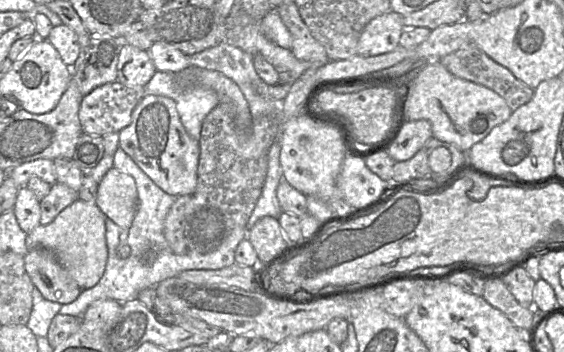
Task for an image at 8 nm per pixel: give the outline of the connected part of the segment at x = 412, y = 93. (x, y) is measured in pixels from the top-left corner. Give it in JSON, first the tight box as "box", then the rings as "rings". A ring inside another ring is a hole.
{"box":[403,61,512,151],"rings":[[[431,61],[421,69],[411,68],[403,79],[404,123],[425,119],[431,123],[433,137],[454,144],[462,151],[469,150],[512,114],[505,99],[495,91],[456,77],[440,61]]]}

